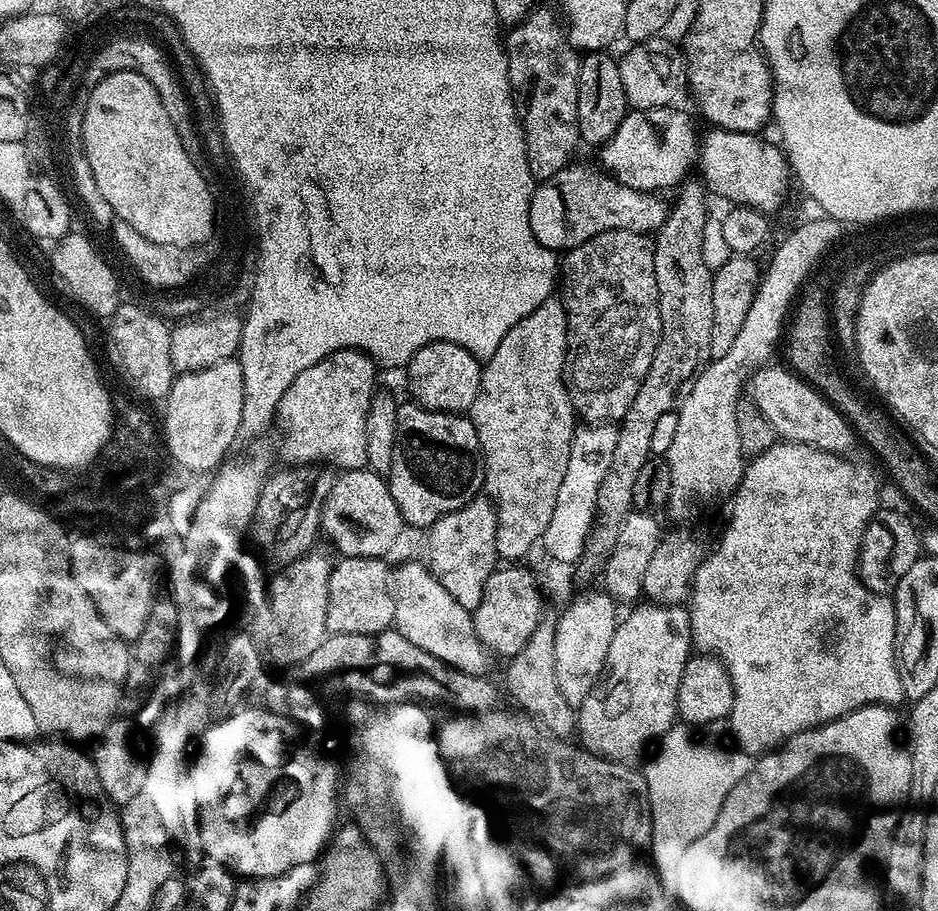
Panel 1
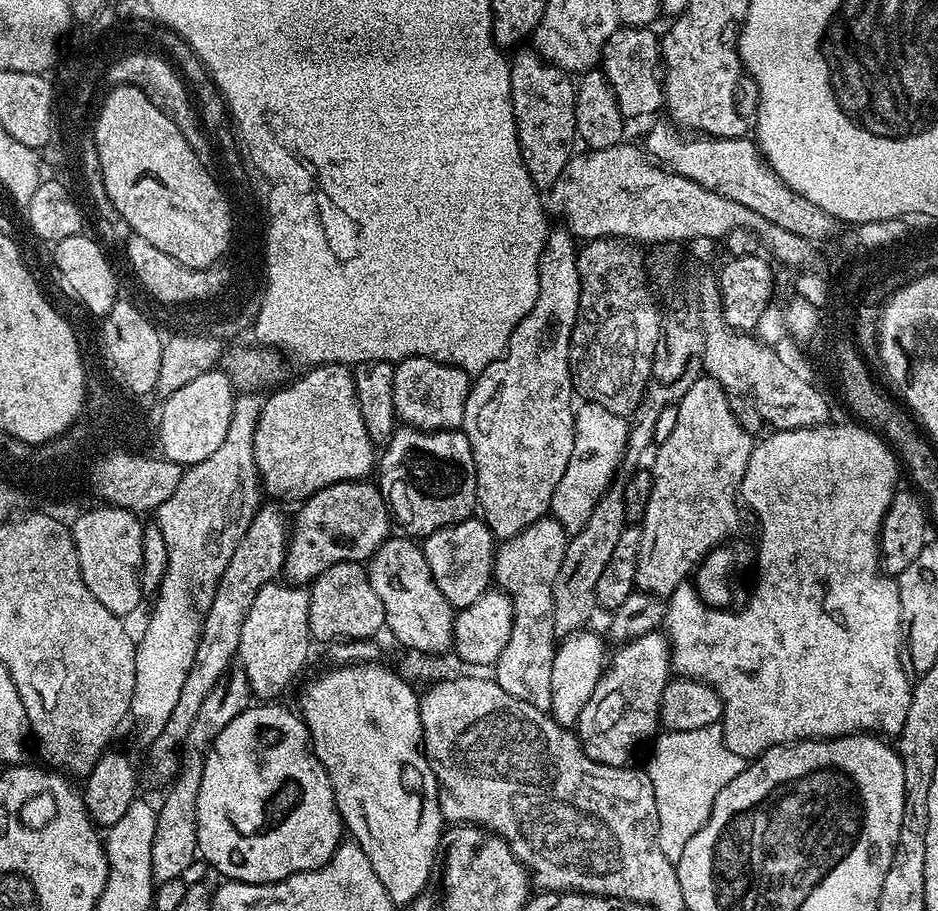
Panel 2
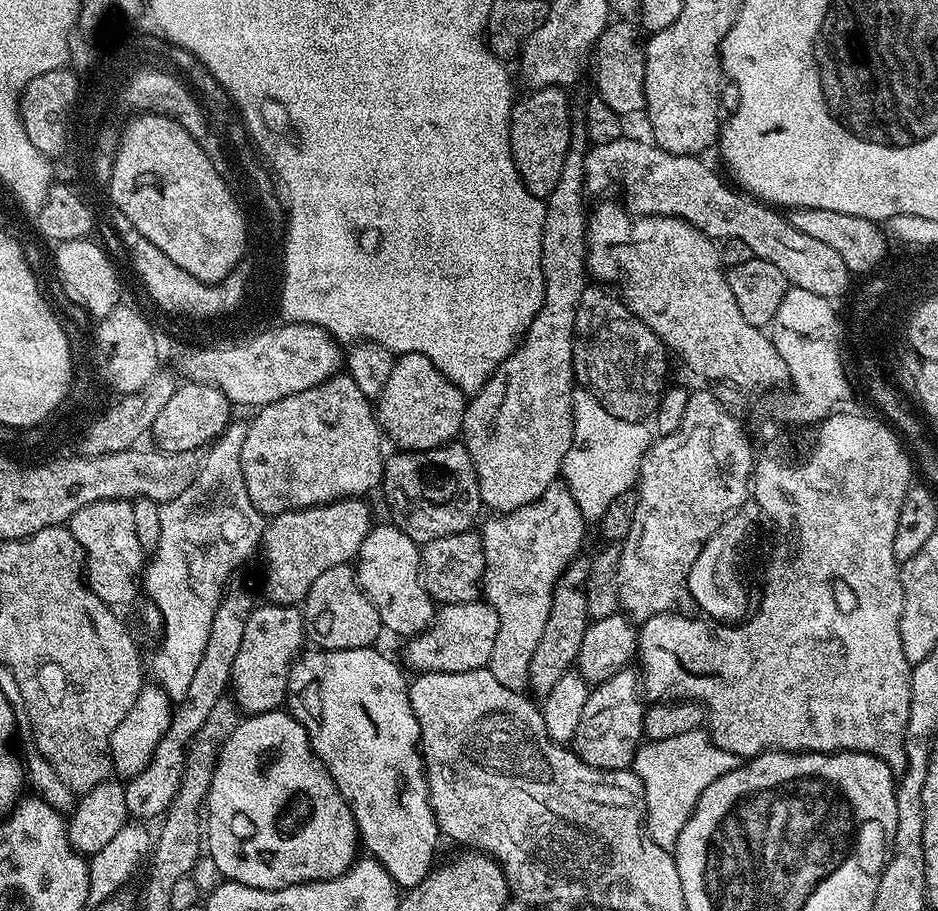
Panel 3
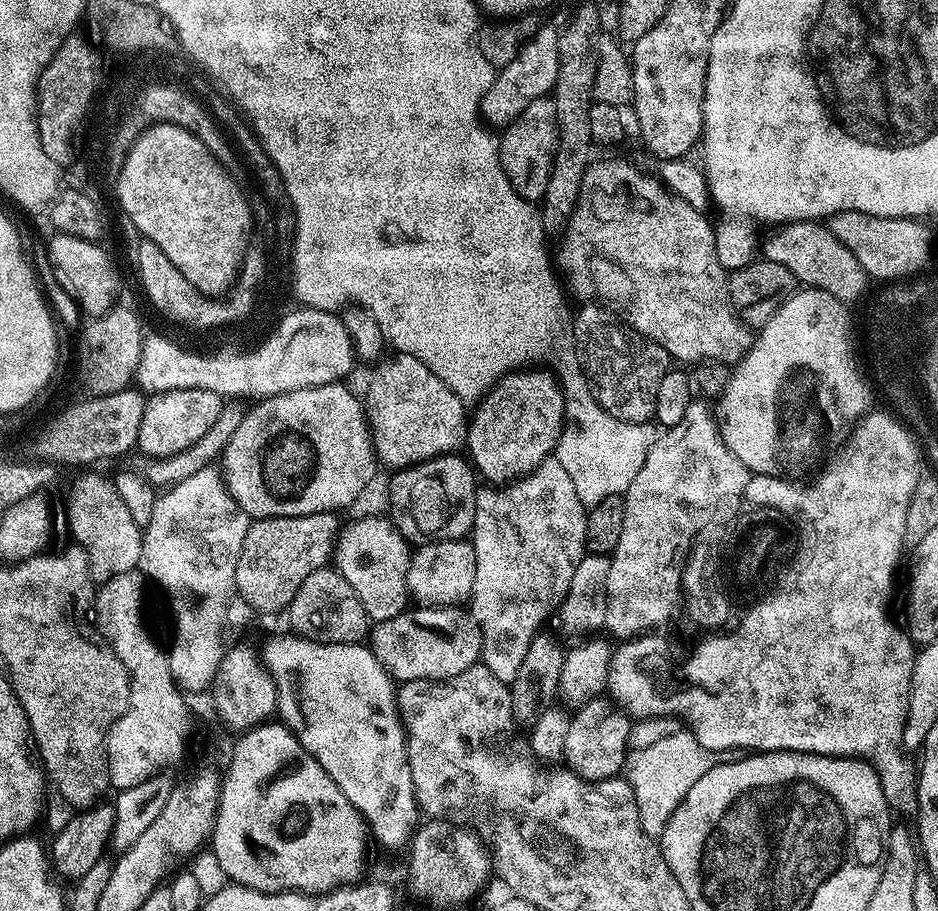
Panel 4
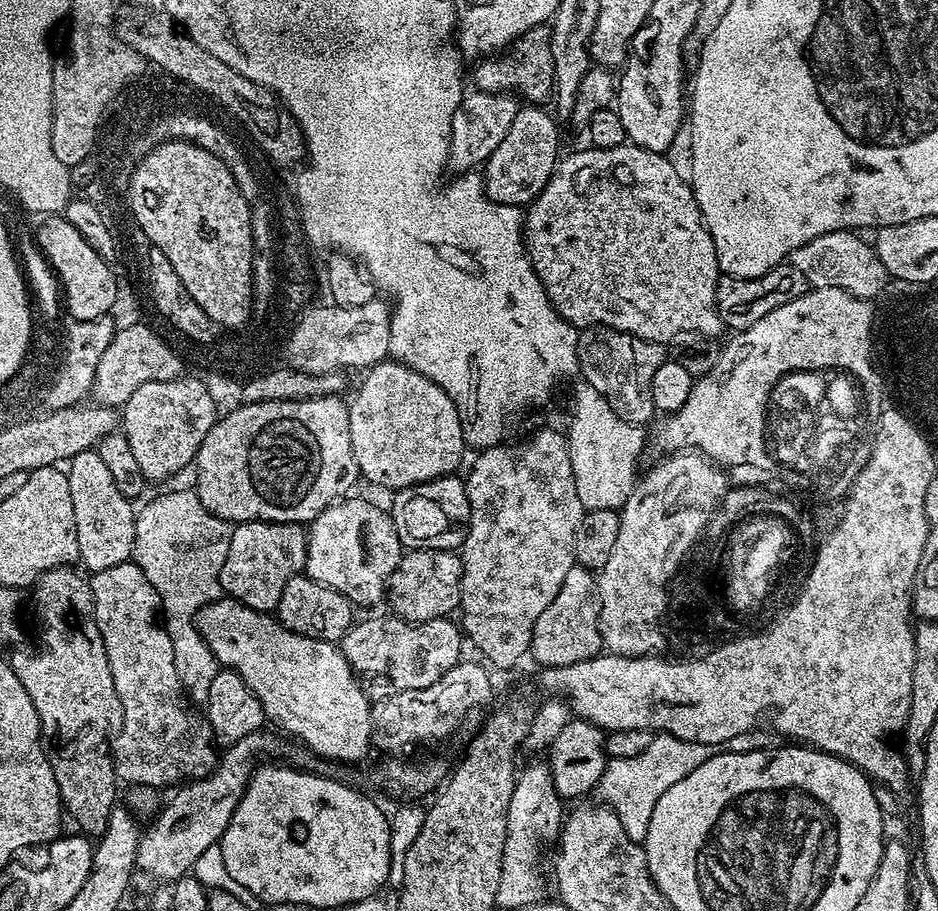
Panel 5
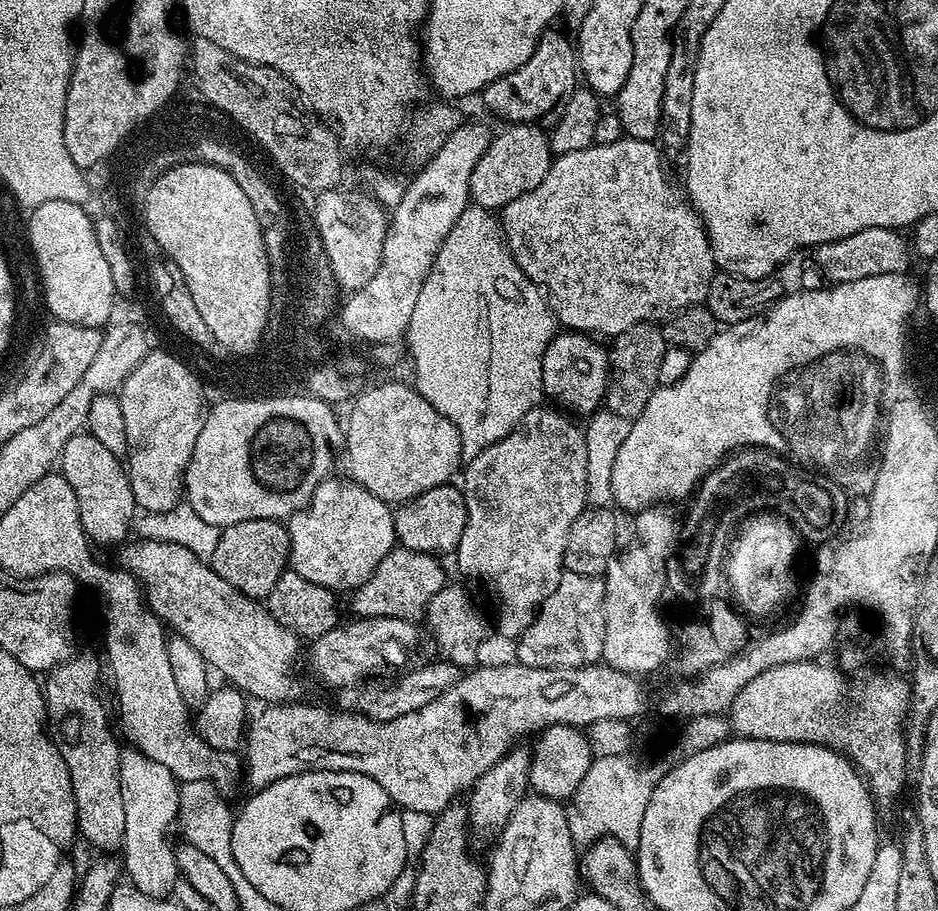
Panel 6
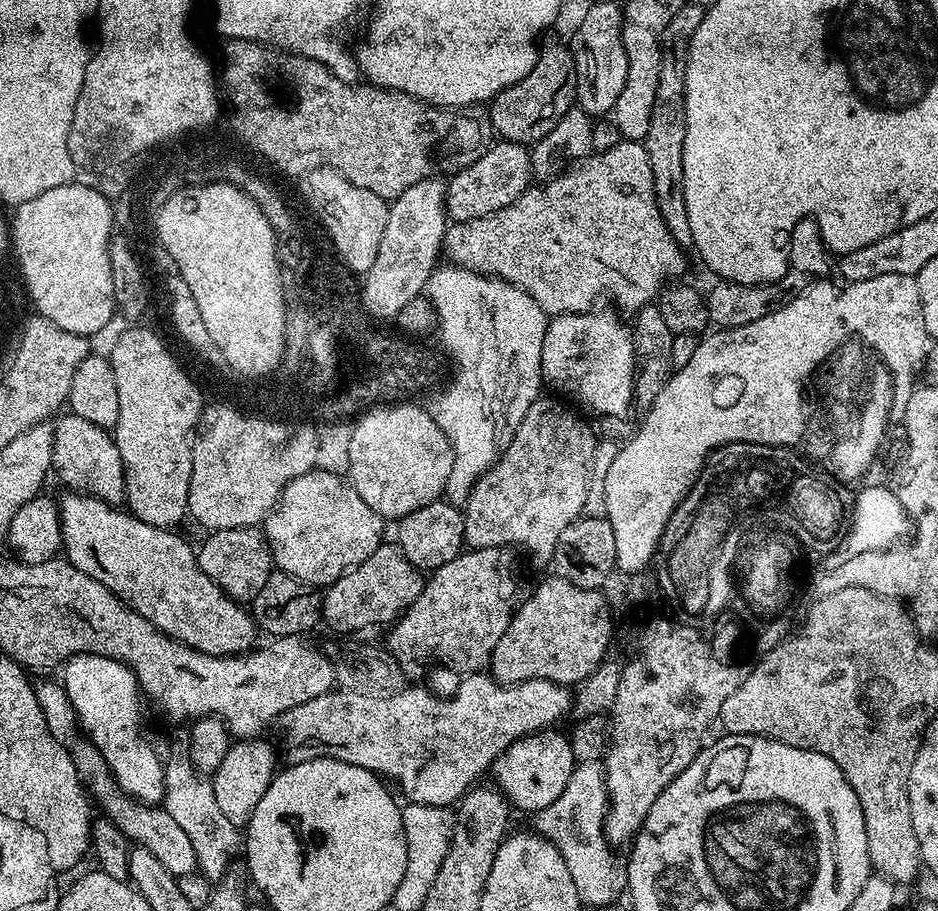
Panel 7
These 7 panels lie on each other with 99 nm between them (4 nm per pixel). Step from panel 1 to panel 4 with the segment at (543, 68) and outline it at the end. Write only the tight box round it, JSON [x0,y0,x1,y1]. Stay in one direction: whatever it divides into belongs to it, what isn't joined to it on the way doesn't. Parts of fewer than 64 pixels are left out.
[499,98,558,202]

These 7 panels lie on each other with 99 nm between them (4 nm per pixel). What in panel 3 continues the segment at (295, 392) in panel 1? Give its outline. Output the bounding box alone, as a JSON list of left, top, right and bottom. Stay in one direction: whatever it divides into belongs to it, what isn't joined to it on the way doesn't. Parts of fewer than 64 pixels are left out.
[240,374,386,518]

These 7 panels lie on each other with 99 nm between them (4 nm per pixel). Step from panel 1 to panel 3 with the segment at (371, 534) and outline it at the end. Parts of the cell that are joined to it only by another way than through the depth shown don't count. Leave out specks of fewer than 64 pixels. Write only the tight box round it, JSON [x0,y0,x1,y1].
[262,498,374,606]

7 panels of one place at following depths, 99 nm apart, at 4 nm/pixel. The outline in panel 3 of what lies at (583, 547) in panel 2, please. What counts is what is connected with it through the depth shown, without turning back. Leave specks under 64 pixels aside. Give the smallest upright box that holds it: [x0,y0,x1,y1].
[528,554,592,698]

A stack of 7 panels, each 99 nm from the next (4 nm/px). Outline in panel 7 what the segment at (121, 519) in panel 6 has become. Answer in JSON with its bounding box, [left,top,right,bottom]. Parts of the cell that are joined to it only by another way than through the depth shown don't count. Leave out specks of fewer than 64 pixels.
[52,414,124,506]

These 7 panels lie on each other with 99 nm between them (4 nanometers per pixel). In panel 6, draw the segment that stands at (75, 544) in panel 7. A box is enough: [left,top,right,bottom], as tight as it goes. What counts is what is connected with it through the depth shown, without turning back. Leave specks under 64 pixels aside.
[123,539,300,706]

